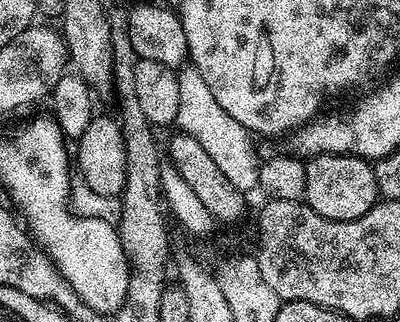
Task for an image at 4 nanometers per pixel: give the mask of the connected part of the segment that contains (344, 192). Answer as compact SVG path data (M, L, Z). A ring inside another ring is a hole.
M314 155L305 162L306 193L303 202L323 219L354 221L381 198L375 166L357 155Z

